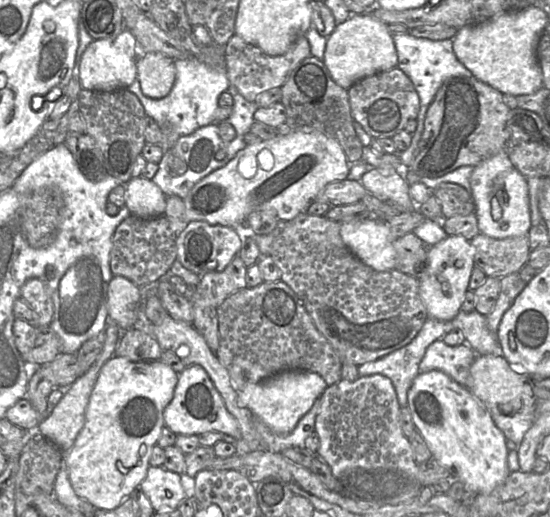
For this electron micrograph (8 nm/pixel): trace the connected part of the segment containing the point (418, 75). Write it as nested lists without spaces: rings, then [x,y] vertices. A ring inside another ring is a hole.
[[[407,33],[394,35],[393,40],[398,55],[397,67],[410,78],[420,99],[420,108],[416,118],[417,128],[412,134],[411,144],[405,151],[398,153],[402,165],[409,166],[412,163],[414,152],[422,137],[426,113],[439,88],[449,78],[471,77],[472,73],[456,57],[453,51],[452,39],[432,41],[417,38]]]

